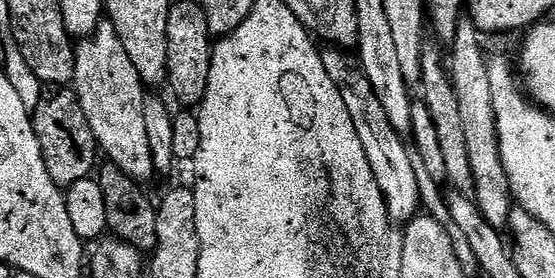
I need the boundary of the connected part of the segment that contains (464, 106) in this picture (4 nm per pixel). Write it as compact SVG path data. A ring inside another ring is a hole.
M464 16L458 22L457 34L449 52L449 73L457 94L459 110L463 117L465 139L474 178L474 199L480 212L489 224L501 230L510 223L513 209L511 182L505 172L500 156L499 133L496 126L496 113L493 110L493 96L488 74L488 61L483 56L481 34L470 17Z

